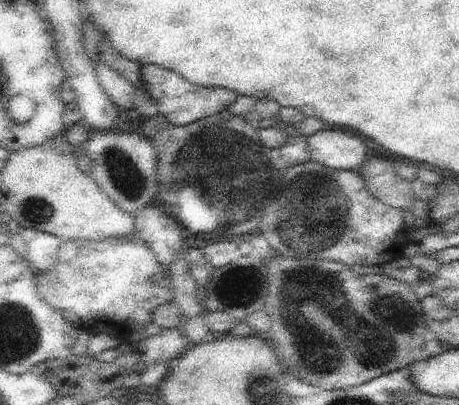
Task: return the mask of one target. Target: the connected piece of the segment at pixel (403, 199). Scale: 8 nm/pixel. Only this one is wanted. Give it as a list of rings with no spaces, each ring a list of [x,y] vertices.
[[[373,148],[368,150],[367,160],[358,168],[368,191],[386,205],[403,211],[410,209],[416,199],[412,183],[404,179],[389,160],[373,152]]]

